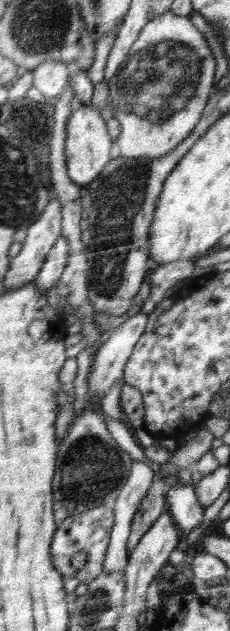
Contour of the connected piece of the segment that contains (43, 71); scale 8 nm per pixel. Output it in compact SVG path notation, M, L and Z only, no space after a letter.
M47 60L31 70L33 74L33 87L46 98L58 98L68 85L70 73L66 63Z

